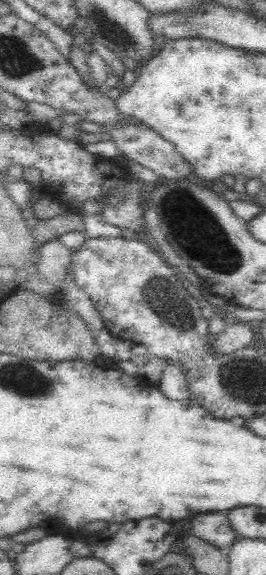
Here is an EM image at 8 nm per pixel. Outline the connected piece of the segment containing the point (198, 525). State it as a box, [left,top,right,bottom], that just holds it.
[190,512,238,547]

